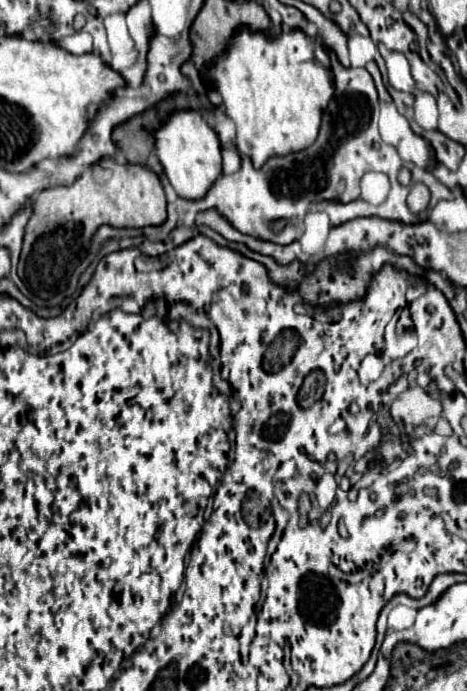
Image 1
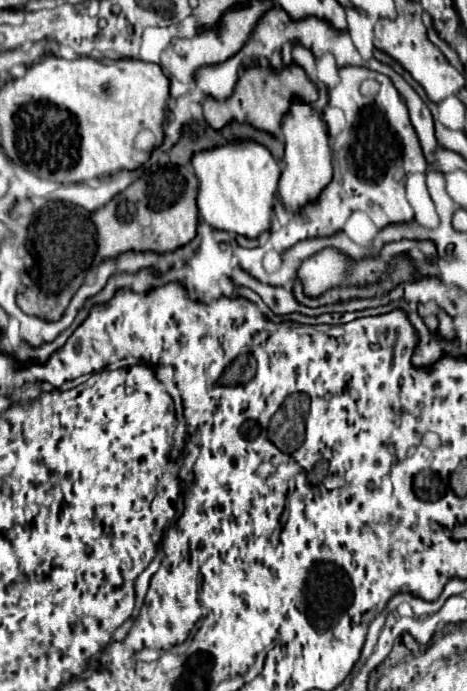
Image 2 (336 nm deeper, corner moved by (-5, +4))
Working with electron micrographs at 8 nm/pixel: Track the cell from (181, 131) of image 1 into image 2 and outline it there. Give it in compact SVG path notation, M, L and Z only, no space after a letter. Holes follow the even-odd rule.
M257 142L225 144L211 152L197 152L191 164L199 180L199 214L209 226L245 238L259 238L273 228L273 204L281 168L265 146Z

